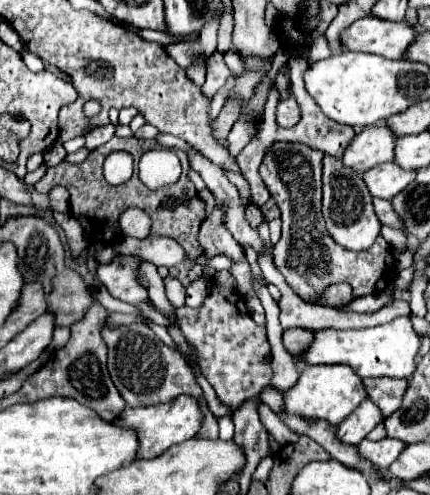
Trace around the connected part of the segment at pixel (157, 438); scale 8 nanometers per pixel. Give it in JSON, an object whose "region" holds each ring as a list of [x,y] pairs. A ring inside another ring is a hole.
{"region":[[[179,395],[169,403],[149,405],[149,407],[125,407],[123,413],[115,419],[115,423],[123,427],[133,427],[139,431],[139,451],[137,459],[151,459],[161,455],[171,445],[183,443],[197,435],[203,423],[203,411],[199,401],[193,395]]]}

